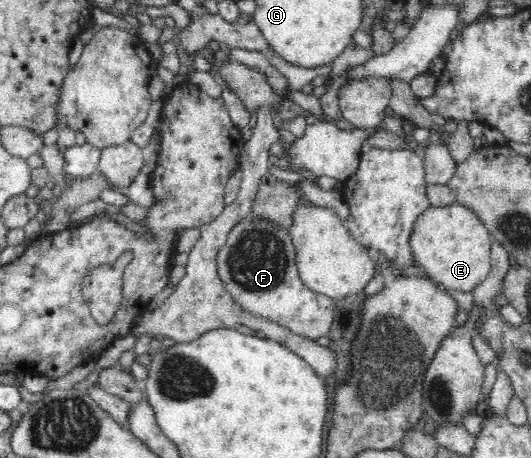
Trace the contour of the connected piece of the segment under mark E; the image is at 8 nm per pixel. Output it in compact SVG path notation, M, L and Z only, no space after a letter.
M457 202L446 207L430 206L416 218L412 227L408 244L412 253L412 260L427 272L428 278L443 289L464 299L487 278L491 270L490 248L493 238L481 219L471 209Z

